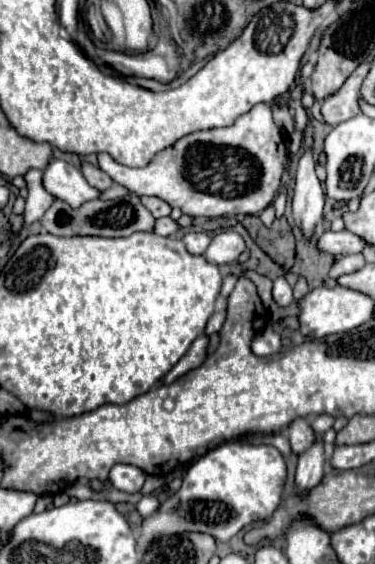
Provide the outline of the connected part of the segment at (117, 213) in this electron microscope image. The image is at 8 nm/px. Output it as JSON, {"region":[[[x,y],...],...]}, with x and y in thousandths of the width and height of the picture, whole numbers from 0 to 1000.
{"region":[[[344,344],[333,351],[312,351],[312,355],[237,355],[227,362],[216,362],[205,372],[179,365],[163,355],[147,355],[136,362],[136,369],[115,379],[109,397],[115,404],[141,415],[141,418],[349,418],[355,411],[397,411],[408,401],[408,383],[403,376],[371,358],[371,348]]]}

